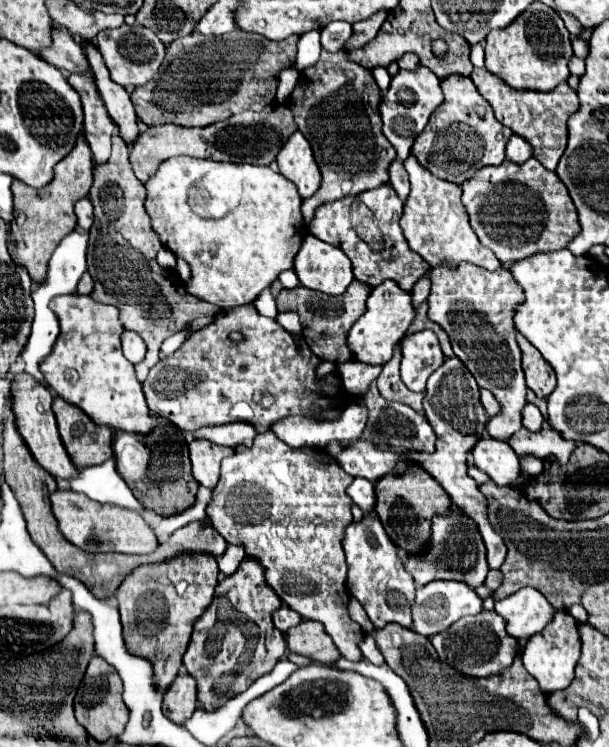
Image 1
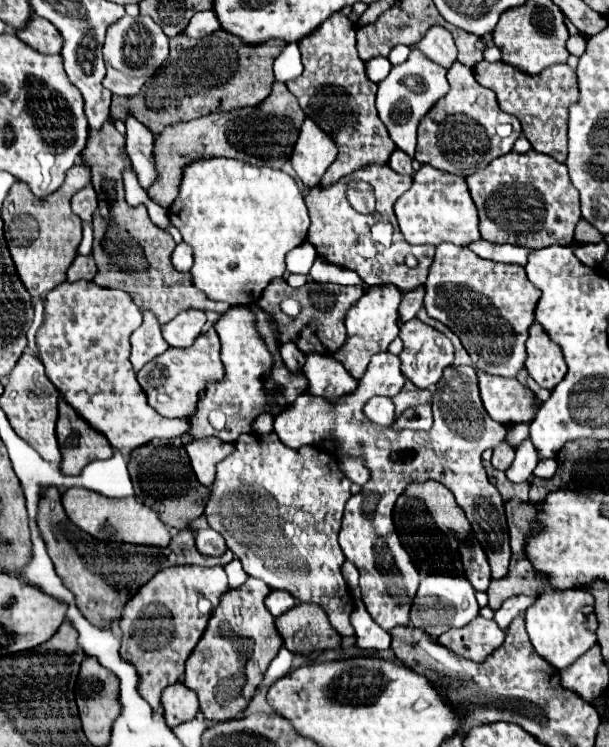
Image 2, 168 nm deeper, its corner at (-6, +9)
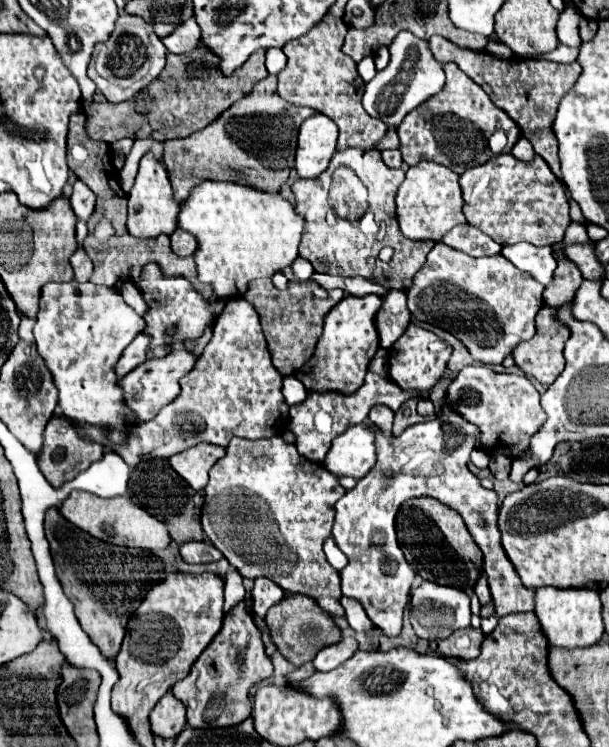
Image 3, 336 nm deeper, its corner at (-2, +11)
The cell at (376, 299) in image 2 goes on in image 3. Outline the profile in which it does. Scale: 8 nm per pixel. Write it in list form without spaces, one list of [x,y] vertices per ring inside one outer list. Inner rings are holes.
[[[344,296],[324,318],[324,330],[316,344],[316,350],[310,360],[302,368],[294,372],[294,376],[304,384],[306,392],[338,392],[338,394],[354,394],[362,384],[368,372],[368,364],[374,352],[380,348],[378,332],[374,326],[376,312],[382,306],[382,298],[368,296]]]

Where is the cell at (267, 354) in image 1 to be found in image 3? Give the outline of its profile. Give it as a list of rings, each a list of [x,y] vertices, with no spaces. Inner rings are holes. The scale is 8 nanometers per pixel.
[[[174,348],[168,356],[150,358],[146,362],[142,362],[138,368],[134,368],[132,372],[128,372],[124,378],[120,378],[118,386],[124,390],[126,406],[134,412],[134,418],[138,422],[152,420],[152,416],[156,416],[162,406],[170,404],[170,400],[174,400],[180,392],[178,380],[192,370],[194,362],[196,362],[196,358],[186,348],[180,348],[180,350]]]

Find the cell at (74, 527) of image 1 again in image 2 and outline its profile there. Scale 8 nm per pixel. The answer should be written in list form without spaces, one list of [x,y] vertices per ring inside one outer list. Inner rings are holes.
[[[70,488],[62,494],[62,506],[68,518],[80,530],[88,532],[98,540],[116,540],[116,542],[132,542],[132,544],[148,544],[148,546],[168,546],[170,542],[166,524],[162,524],[162,520],[152,508],[138,502],[134,496],[114,500],[86,488]]]

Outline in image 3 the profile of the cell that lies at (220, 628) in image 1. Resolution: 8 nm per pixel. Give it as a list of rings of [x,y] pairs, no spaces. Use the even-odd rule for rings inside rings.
[[[244,602],[224,618],[222,630],[196,660],[190,674],[174,684],[172,694],[186,706],[186,722],[192,728],[236,726],[250,716],[250,688],[272,674],[272,662],[264,652],[260,630],[246,612]]]

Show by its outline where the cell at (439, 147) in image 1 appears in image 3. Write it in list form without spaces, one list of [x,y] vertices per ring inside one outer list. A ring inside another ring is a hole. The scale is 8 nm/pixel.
[[[454,62],[444,64],[444,72],[446,84],[442,92],[426,100],[426,104],[414,108],[414,112],[408,112],[406,120],[402,120],[402,124],[396,128],[402,144],[404,162],[408,166],[416,166],[422,160],[432,160],[450,168],[456,174],[462,174],[468,168],[480,166],[494,156],[488,146],[488,138],[494,130],[506,132],[508,144],[504,152],[510,152],[522,136],[514,120],[498,106],[494,106],[488,94],[474,80],[470,80]]]

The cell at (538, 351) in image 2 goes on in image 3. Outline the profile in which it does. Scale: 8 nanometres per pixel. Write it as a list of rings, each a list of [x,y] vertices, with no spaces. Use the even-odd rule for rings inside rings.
[[[544,306],[544,308],[538,312],[538,316],[536,316],[536,334],[534,334],[534,338],[532,338],[532,340],[526,340],[526,342],[522,342],[522,344],[518,344],[518,346],[512,350],[512,358],[514,358],[516,366],[518,366],[524,374],[534,376],[540,384],[544,384],[544,386],[552,384],[552,382],[558,378],[558,374],[564,370],[564,354],[562,354],[562,350],[564,350],[564,344],[566,344],[566,340],[568,340],[568,336],[570,336],[568,330],[570,330],[570,328],[566,328],[566,324],[562,324],[562,322],[554,316],[554,308]]]

